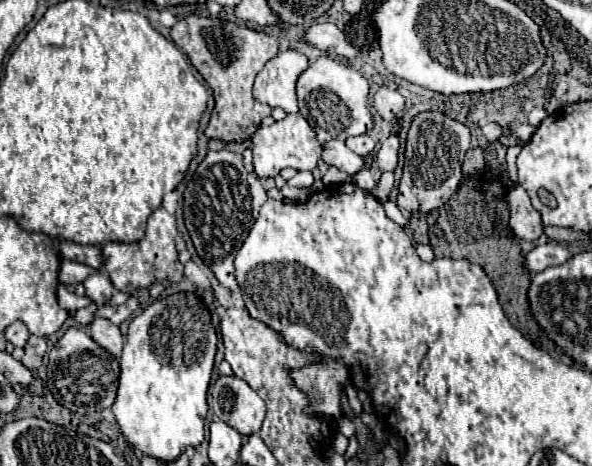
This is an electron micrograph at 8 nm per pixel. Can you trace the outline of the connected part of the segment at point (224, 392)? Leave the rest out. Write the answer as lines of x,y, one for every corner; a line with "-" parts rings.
220,376
212,390
212,412
216,418
236,428
240,434
256,434
266,416
264,400
236,376

